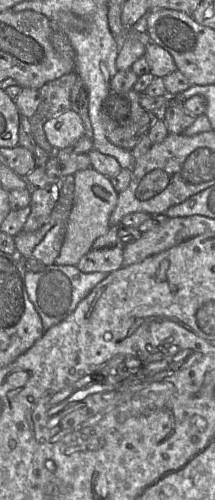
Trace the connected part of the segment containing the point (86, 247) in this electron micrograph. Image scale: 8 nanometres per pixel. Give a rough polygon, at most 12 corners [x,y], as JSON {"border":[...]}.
{"border":[[93,168],[74,174],[58,265],[77,265],[110,228],[118,194]]}

